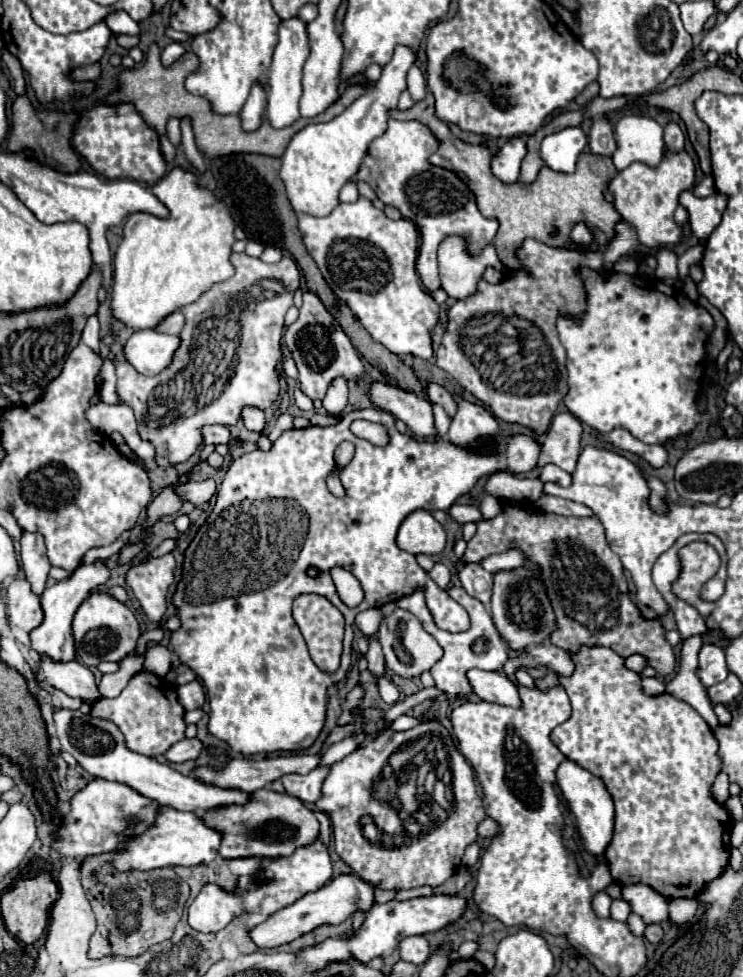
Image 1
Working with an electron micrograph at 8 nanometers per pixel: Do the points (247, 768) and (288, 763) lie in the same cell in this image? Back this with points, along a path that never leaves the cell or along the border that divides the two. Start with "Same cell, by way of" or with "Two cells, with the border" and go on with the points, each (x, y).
Same cell, by way of (260, 765)

